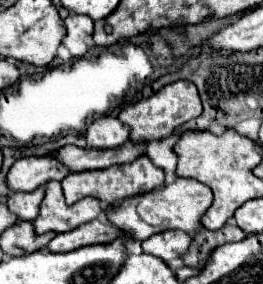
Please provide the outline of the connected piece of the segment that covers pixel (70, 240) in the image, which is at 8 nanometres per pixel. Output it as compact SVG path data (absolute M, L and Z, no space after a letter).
M92 220L84 226L78 226L70 232L64 232L64 234L58 234L46 250L50 252L70 252L70 250L76 250L76 248L82 248L82 246L88 246L88 244L102 244L102 242L110 242L114 240L116 236L120 236L120 230L110 226L110 224L104 224L100 220Z

